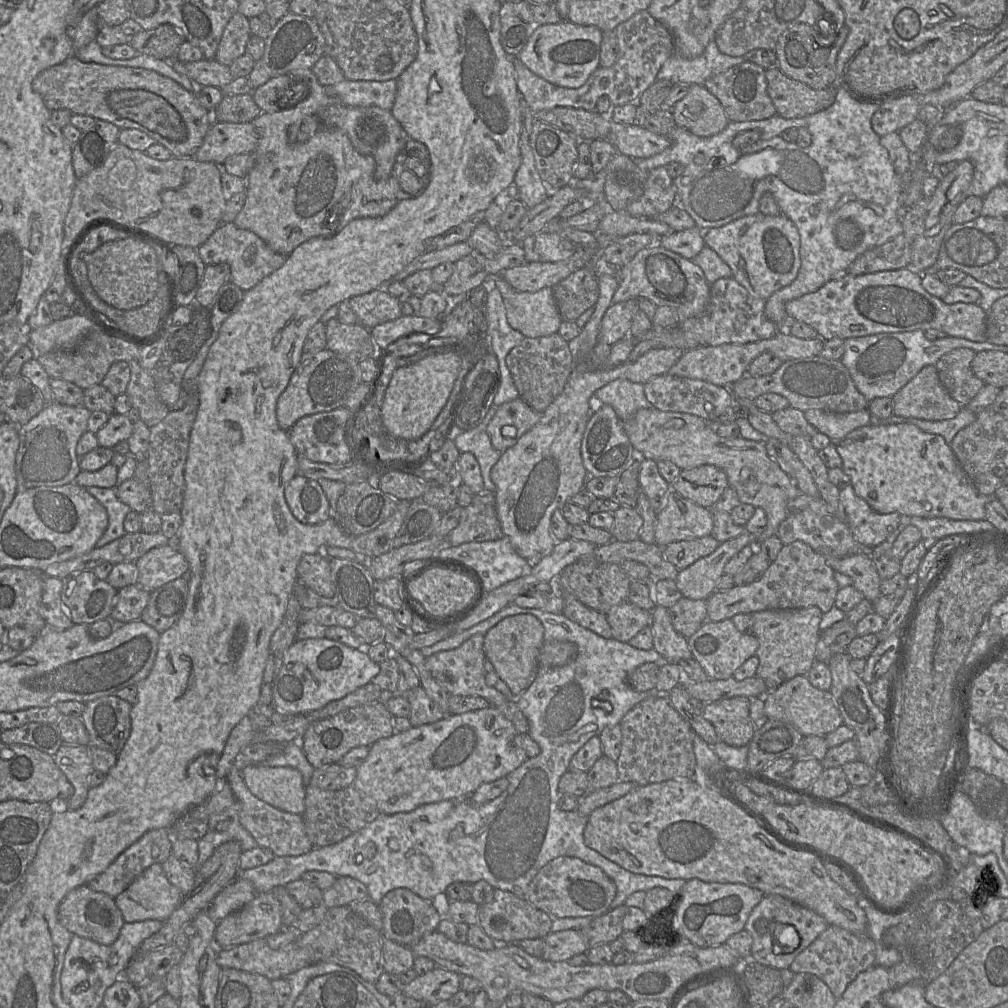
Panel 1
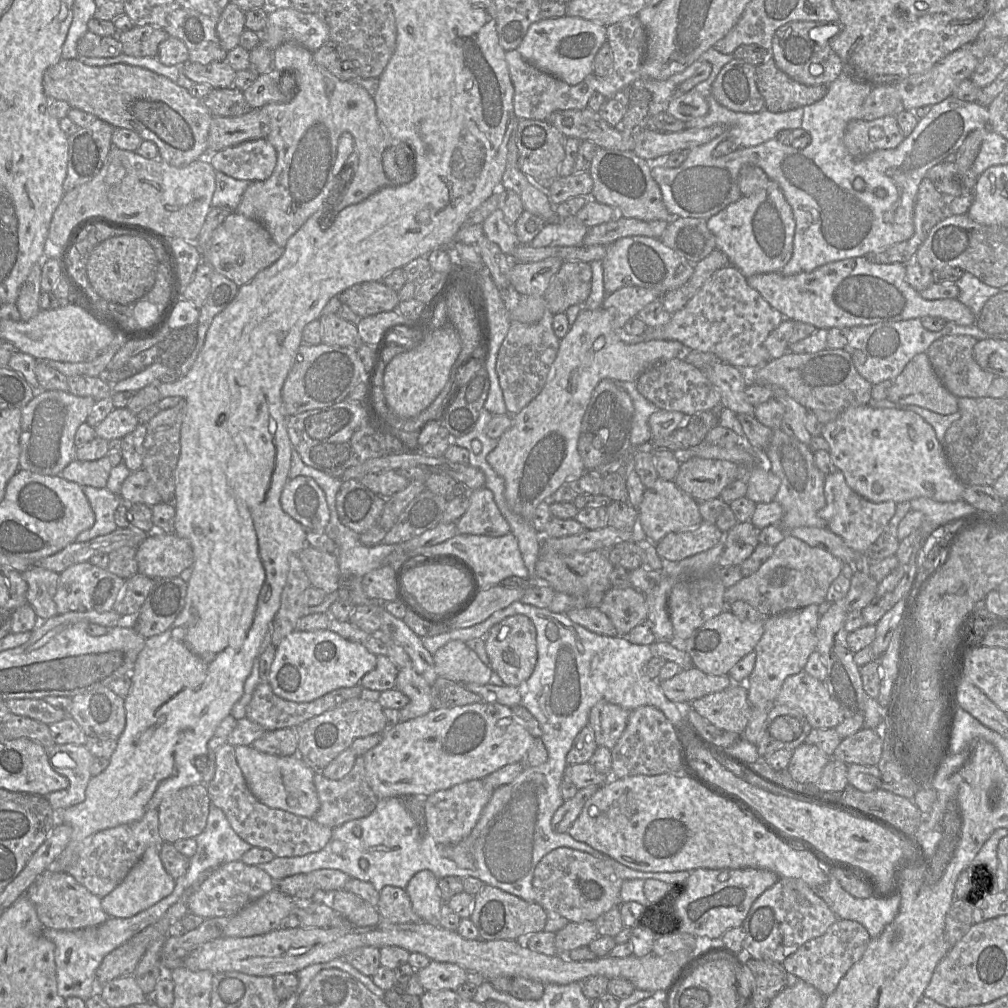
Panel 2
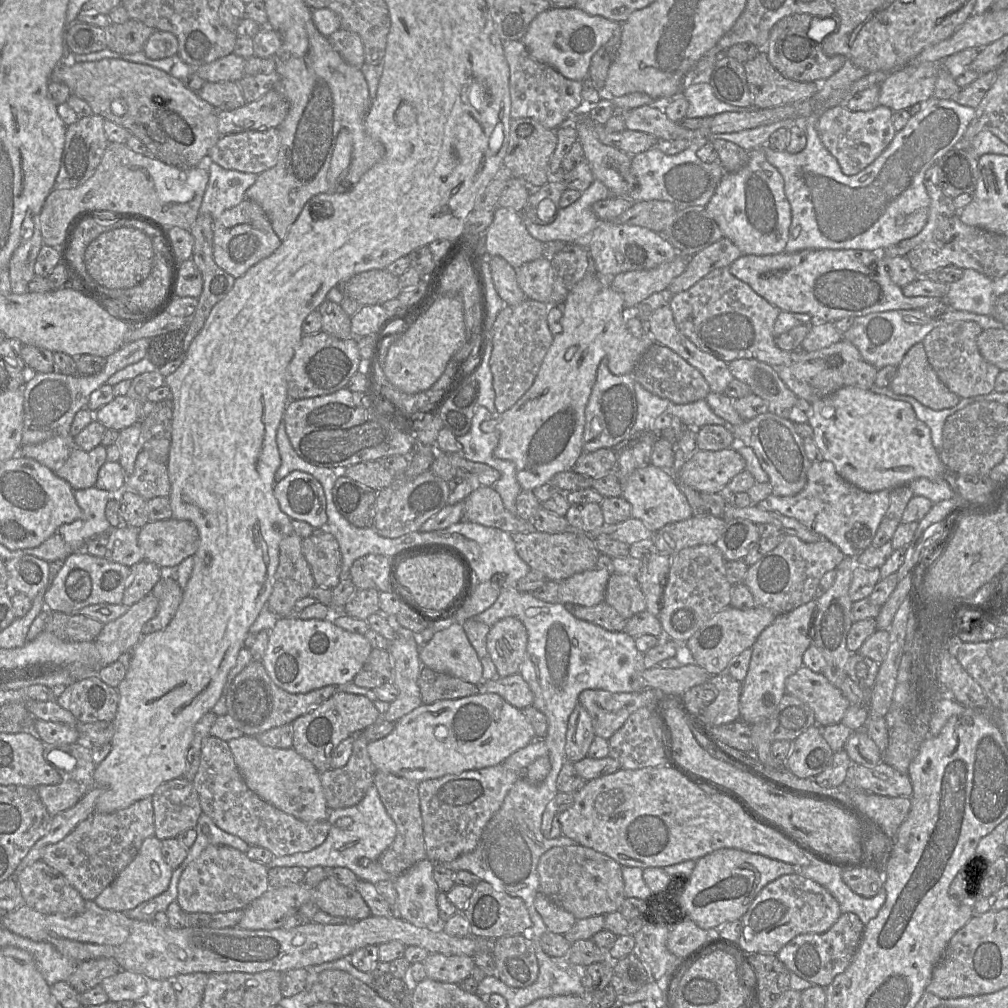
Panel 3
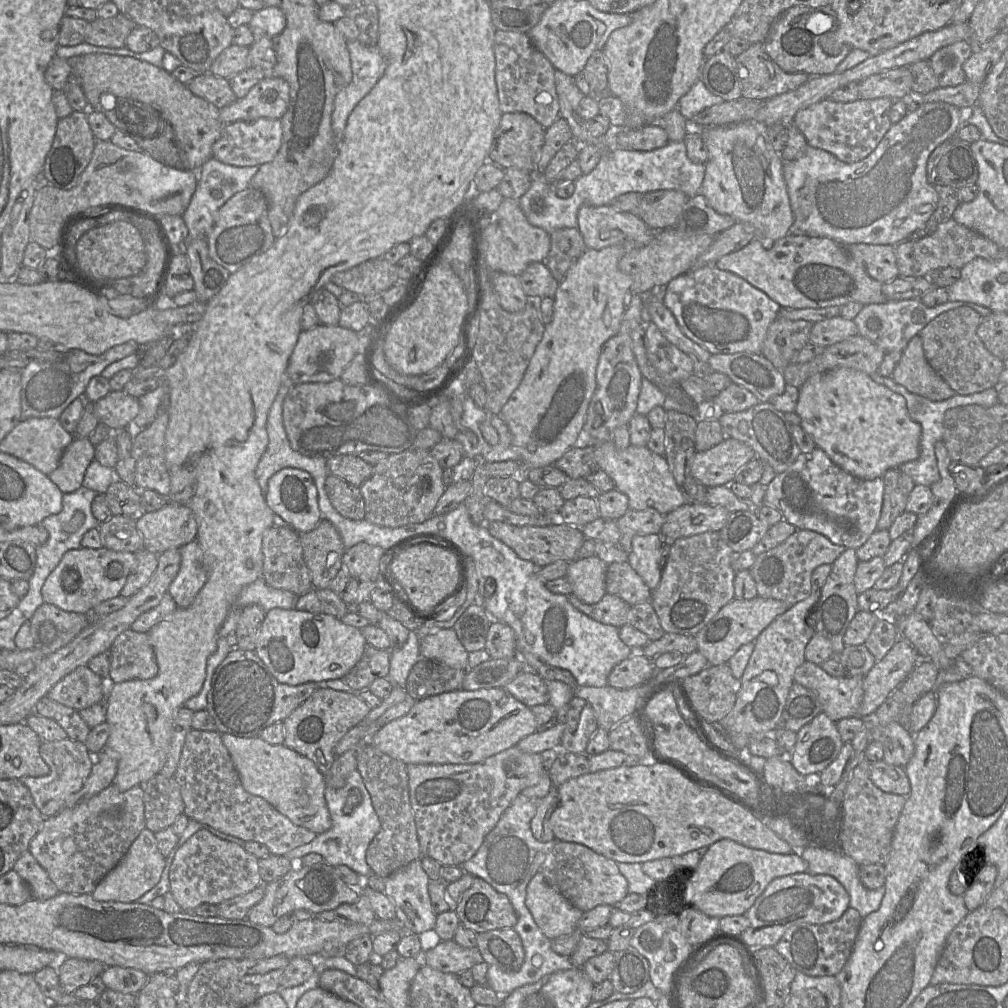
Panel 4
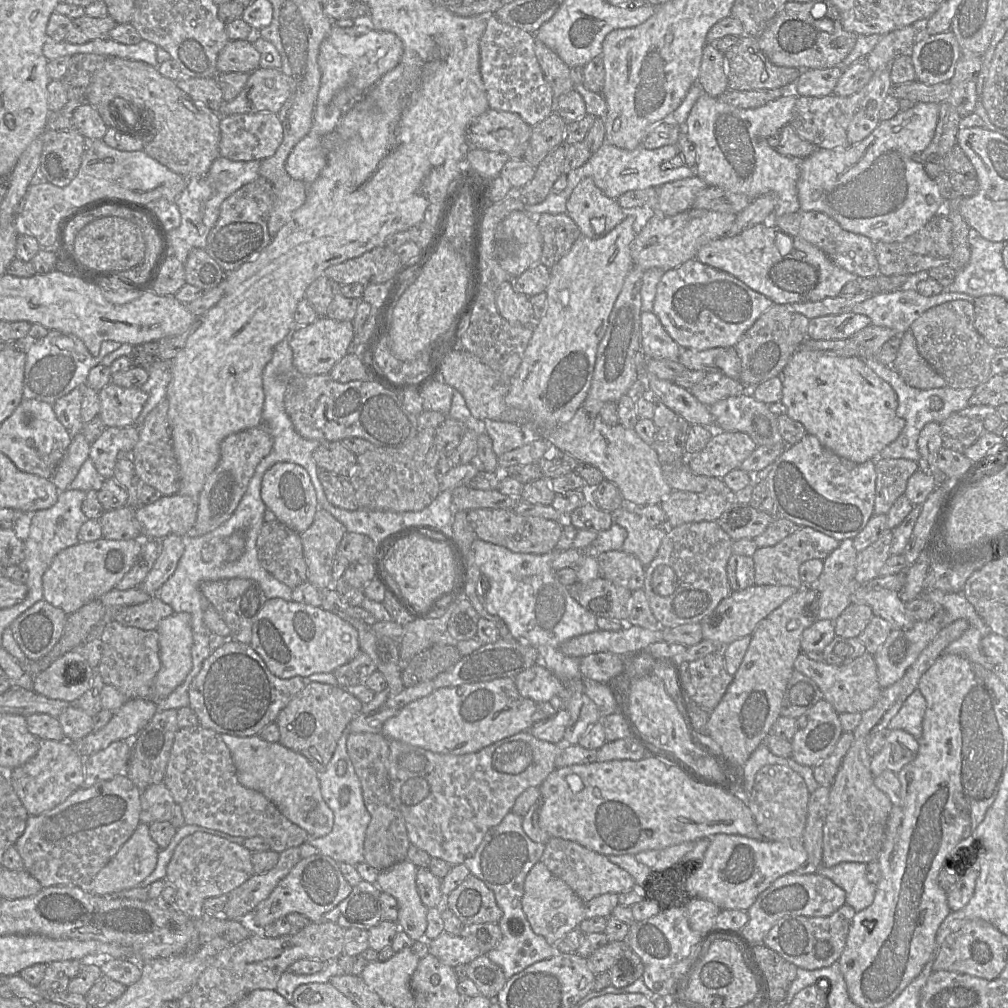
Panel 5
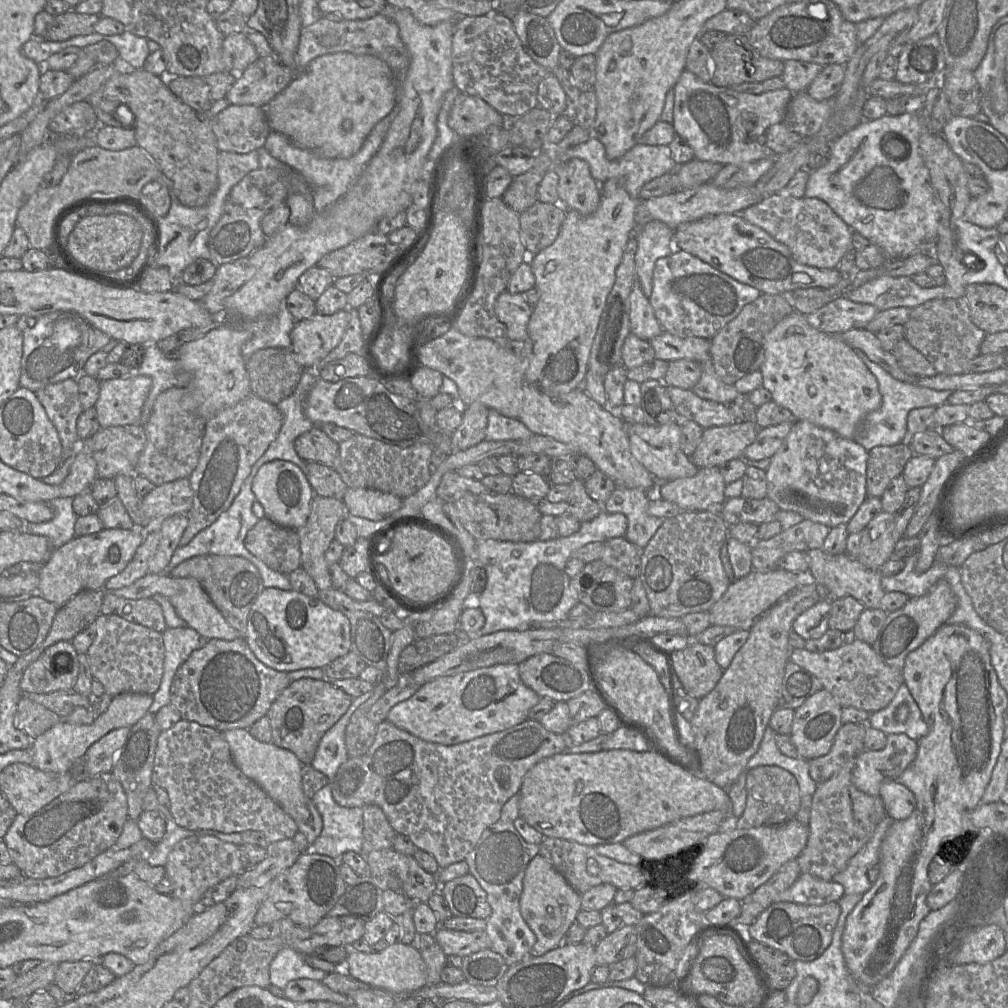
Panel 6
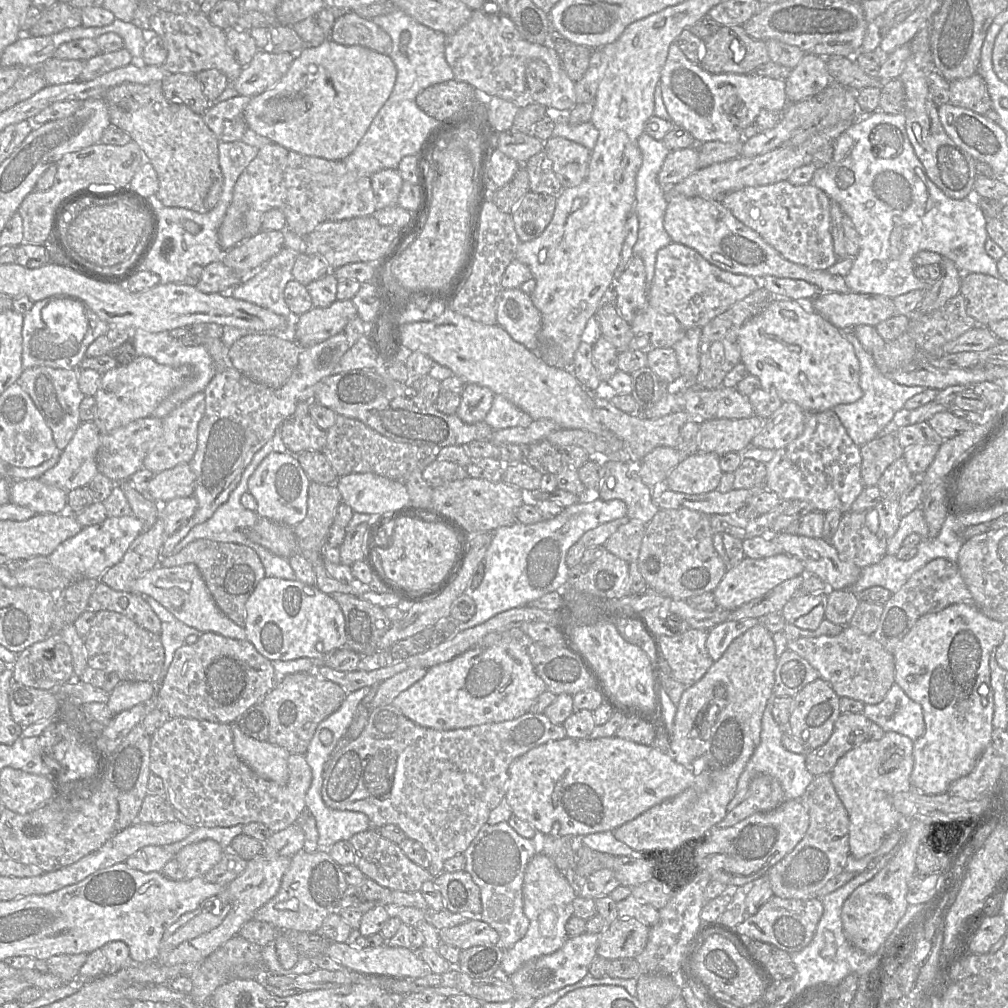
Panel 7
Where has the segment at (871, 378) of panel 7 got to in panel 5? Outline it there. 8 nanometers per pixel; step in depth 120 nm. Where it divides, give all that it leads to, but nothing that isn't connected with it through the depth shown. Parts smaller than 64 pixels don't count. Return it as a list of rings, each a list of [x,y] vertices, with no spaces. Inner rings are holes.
[[[877,358],[863,360],[873,372],[889,383],[894,389],[898,398],[896,414],[905,421],[905,426],[900,435],[887,445],[880,452],[878,457],[905,458],[918,462],[920,460],[920,454],[917,447],[917,441],[922,428],[929,422],[941,424],[950,416],[950,414],[959,412],[970,405],[969,399],[974,392],[974,388],[955,389],[948,386],[926,390],[914,388],[908,385],[892,366],[880,363]]]

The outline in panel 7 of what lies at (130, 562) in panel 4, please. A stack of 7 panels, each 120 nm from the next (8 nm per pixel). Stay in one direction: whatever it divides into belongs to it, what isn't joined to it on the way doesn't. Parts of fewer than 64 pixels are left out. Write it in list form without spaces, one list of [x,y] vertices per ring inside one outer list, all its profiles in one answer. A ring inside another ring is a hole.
[[[132,514],[123,517],[107,517],[102,523],[82,528],[78,534],[62,542],[49,559],[69,583],[83,579],[100,580],[108,569],[122,560],[132,542],[142,532],[142,522]]]

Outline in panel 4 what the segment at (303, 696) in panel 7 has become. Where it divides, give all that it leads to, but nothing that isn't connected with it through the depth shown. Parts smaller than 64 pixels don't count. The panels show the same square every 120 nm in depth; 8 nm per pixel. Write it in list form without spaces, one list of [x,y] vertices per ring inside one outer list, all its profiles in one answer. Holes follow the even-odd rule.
[[[318,688],[283,721],[283,745],[310,759],[324,776],[335,760],[336,744],[367,717],[371,709],[358,695]]]

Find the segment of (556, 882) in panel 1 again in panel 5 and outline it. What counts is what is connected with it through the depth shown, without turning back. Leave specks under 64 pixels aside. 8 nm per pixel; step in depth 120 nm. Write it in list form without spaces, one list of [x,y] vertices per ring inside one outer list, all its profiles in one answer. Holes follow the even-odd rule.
[[[550,838],[545,844],[541,861],[554,876],[565,882],[584,903],[605,893],[620,894],[635,888],[635,880],[626,870],[610,862],[607,856],[570,840]]]

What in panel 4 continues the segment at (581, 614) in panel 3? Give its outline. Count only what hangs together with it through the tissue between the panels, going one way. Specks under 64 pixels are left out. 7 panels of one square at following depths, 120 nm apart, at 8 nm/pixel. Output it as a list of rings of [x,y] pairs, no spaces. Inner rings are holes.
[[[606,593],[595,604],[586,604],[574,594],[570,594],[568,600],[577,610],[600,623],[617,628],[628,624],[631,606],[616,595]]]

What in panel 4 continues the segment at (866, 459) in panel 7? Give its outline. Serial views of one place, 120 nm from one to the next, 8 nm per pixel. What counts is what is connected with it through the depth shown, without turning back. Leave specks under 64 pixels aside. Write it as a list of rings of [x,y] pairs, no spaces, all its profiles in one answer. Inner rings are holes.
[[[899,467],[887,470],[882,478],[884,493],[877,529],[889,530],[894,520],[905,511],[908,497],[915,483]]]

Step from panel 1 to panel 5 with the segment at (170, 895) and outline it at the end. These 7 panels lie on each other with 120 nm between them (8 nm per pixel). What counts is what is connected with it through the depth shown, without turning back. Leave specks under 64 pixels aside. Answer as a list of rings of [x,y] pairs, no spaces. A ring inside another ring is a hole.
[[[140,822],[131,837],[98,872],[86,889],[93,894],[105,896],[139,886],[154,871],[157,865],[159,850],[160,848],[149,834],[148,825]]]

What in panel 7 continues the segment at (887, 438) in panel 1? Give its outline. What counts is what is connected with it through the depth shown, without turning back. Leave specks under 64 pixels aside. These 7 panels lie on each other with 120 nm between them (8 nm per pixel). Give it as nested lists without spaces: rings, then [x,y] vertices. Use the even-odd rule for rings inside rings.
[[[776,297],[742,326],[738,342],[741,363],[748,374],[756,376],[763,388],[774,390],[782,401],[795,402],[806,413],[833,410],[837,405],[854,403],[863,395],[860,387],[860,364],[853,345],[840,329],[800,301]]]

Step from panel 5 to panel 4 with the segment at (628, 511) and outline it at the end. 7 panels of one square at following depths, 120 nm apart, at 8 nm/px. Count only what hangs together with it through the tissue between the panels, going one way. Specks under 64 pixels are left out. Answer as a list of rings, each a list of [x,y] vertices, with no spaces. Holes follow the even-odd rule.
[[[660,534],[632,537],[627,562],[651,591],[655,590],[660,583],[667,562],[669,544],[664,542]]]

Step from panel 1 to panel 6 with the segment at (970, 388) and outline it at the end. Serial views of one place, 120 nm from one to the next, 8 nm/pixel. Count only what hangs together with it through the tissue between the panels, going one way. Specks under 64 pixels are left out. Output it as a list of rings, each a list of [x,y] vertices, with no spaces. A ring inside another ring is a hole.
[[[965,297],[926,301],[912,309],[904,327],[907,341],[938,373],[948,375],[968,373],[968,363],[981,354],[980,346],[987,334],[971,321]]]

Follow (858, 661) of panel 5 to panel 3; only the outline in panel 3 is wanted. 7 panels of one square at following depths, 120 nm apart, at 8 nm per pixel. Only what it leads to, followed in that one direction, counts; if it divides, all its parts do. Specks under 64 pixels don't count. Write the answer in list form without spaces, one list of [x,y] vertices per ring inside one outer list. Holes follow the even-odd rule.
[[[804,665],[786,679],[785,693],[791,694],[806,703],[813,710],[816,724],[820,727],[841,723],[850,706],[850,702],[841,690],[831,684],[822,672],[813,672]]]

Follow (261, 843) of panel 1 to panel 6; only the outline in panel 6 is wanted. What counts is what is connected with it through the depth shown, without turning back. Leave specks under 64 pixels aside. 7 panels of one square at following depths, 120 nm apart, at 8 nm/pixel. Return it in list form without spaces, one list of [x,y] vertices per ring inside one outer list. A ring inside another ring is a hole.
[[[181,719],[160,733],[154,758],[152,784],[162,787],[167,792],[174,824],[181,828],[212,829],[222,833],[255,830],[262,832],[269,843],[293,839],[299,831],[296,822],[280,805],[236,766],[224,733],[197,722]]]

